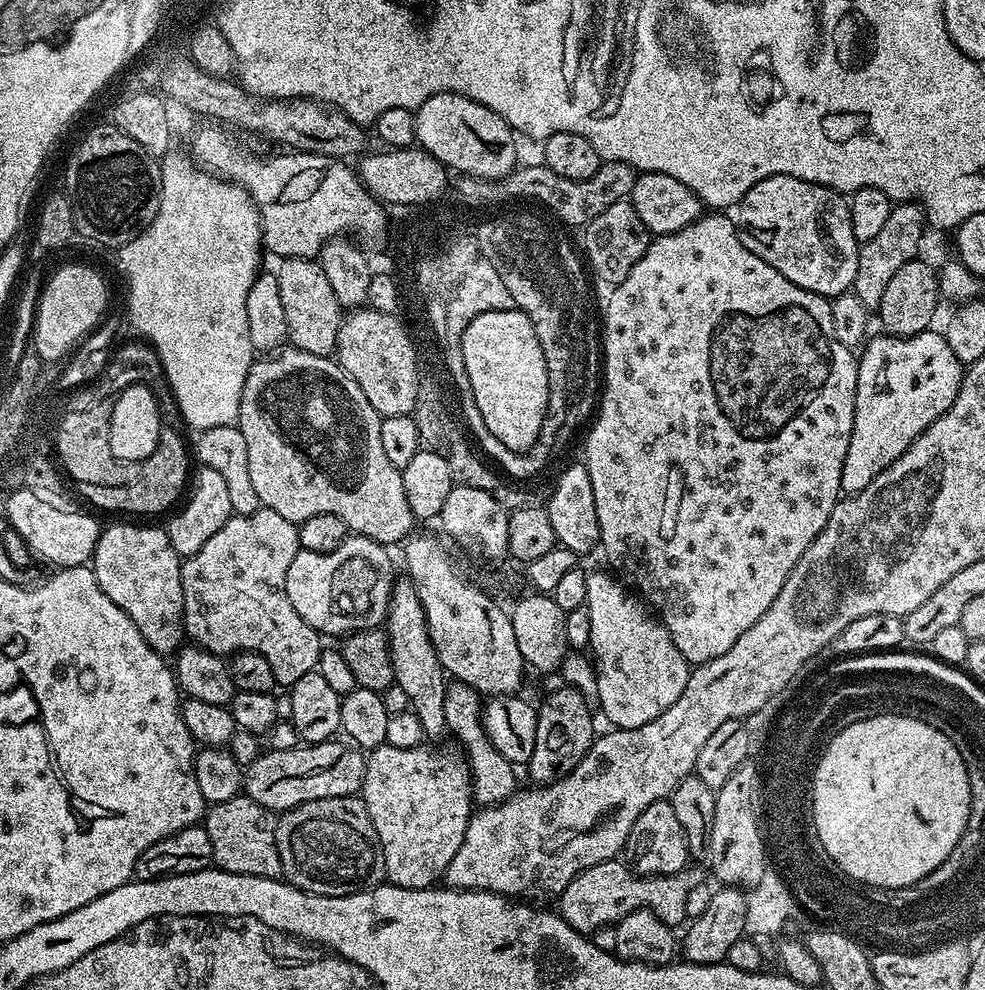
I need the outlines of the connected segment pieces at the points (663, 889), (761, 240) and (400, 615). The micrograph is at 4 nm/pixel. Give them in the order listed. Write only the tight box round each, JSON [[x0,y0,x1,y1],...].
[[558,859,706,934],[734,176,859,298],[386,578,450,737]]

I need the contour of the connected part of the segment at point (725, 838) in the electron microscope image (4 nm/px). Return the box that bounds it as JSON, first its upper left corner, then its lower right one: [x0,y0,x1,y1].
[706,762,766,890]

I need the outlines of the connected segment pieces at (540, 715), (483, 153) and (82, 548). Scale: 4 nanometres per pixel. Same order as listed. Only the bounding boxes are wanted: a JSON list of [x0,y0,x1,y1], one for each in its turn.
[[526,686,598,786],[414,92,517,181],[6,489,102,569]]

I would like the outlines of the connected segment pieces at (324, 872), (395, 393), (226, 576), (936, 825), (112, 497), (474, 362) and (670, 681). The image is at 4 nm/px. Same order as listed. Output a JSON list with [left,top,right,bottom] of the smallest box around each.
[[276,795,385,896],[334,306,417,416],[181,506,322,686],[814,716,968,888],[79,426,190,518],[462,307,547,453],[586,570,690,729]]

